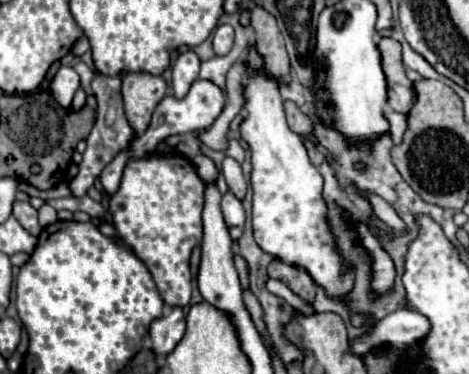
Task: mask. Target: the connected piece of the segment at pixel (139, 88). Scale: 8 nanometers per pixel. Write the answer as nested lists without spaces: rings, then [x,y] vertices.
[[[145,71],[127,73],[123,77],[123,103],[129,125],[143,135],[149,127],[157,103],[167,95],[167,81],[161,75]]]

